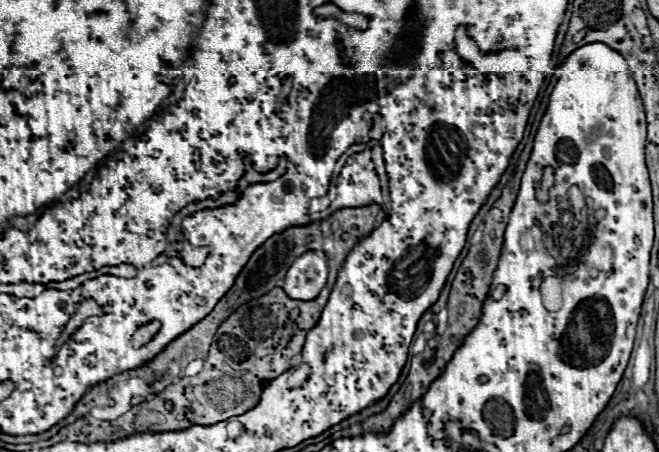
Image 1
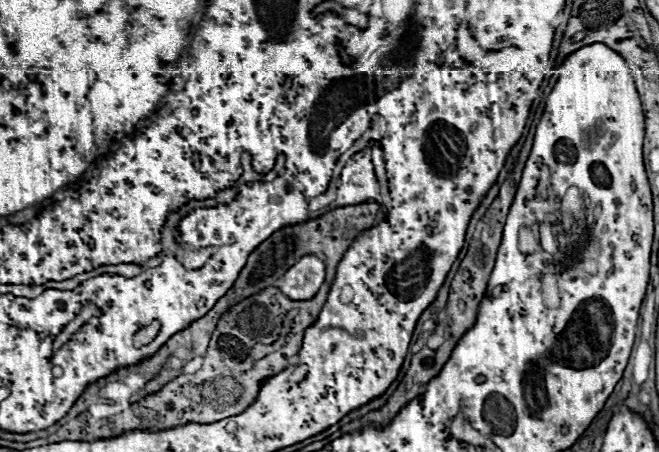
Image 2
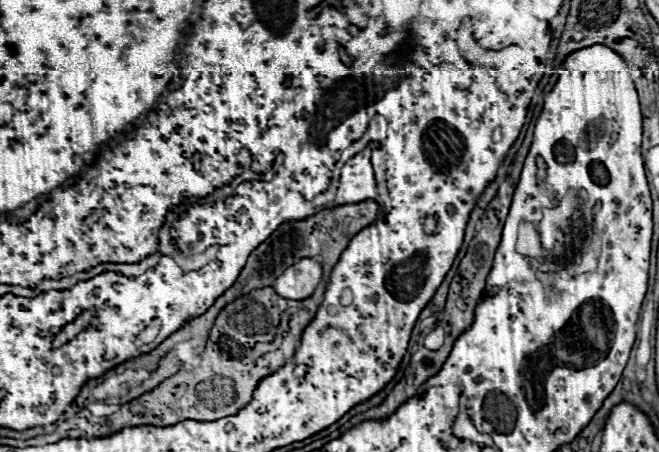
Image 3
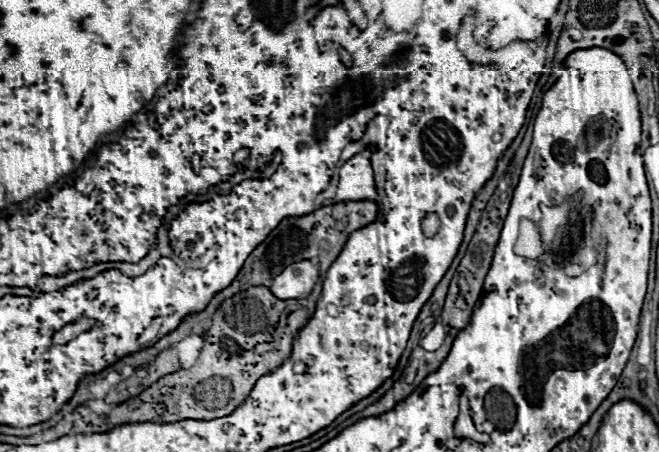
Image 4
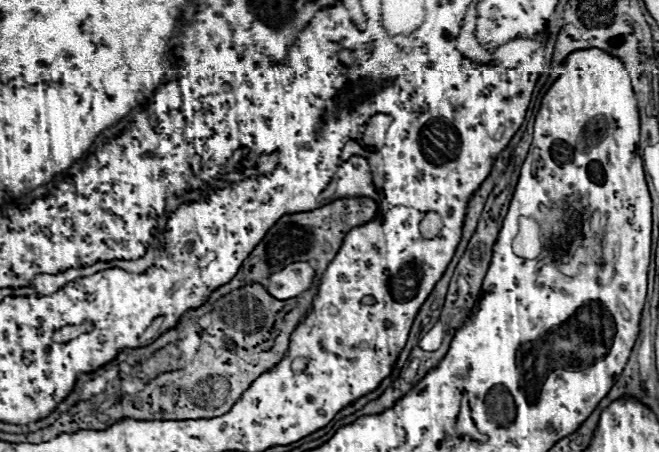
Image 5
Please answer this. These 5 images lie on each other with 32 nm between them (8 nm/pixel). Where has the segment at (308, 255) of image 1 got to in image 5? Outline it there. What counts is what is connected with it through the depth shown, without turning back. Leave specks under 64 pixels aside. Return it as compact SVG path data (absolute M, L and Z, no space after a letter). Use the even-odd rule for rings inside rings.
M296 262L288 268L276 272L270 276L270 282L266 284L266 290L276 296L278 300L288 300L304 294L316 276L316 270L308 262Z

